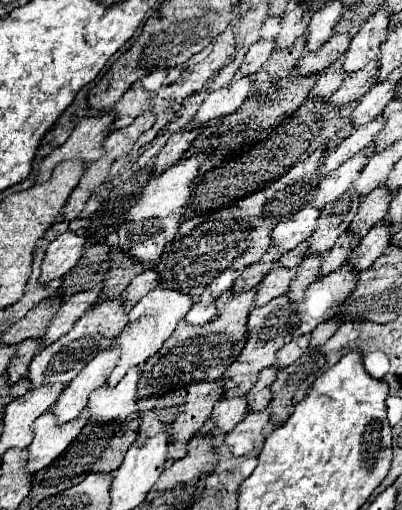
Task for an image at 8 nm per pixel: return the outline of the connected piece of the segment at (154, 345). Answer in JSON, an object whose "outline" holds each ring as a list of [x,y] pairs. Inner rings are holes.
{"outline":[[[157,287],[153,293],[147,295],[143,301],[139,301],[135,307],[129,309],[129,313],[127,313],[127,315],[129,315],[129,321],[127,321],[127,325],[125,325],[123,331],[113,339],[113,345],[111,345],[111,347],[121,349],[121,357],[119,357],[119,361],[117,361],[115,369],[113,369],[113,373],[111,373],[109,379],[107,379],[107,387],[115,387],[115,385],[125,377],[125,373],[127,373],[131,367],[139,367],[139,365],[143,365],[149,357],[153,357],[155,351],[161,349],[161,345],[165,343],[165,339],[171,337],[171,333],[173,333],[173,329],[177,327],[179,319],[185,317],[185,313],[189,311],[189,307],[193,305],[193,299],[191,299],[189,295],[179,293],[179,291],[173,291],[173,289],[161,289],[161,287]],[[153,293],[155,293],[155,305],[145,303],[147,299],[151,301]]]}

